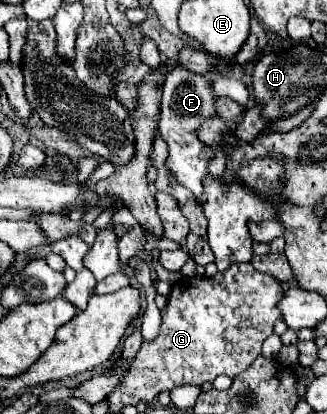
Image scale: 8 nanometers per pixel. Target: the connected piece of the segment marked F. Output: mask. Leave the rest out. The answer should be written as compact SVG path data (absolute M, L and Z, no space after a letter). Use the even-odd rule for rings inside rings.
M184 67L172 69L164 81L164 97L162 97L162 105L160 105L160 123L158 123L158 131L170 149L164 165L170 171L170 175L182 187L188 187L196 197L202 193L202 177L208 173L206 163L214 155L210 145L206 145L198 139L198 129L206 119L218 117L216 115L216 97L218 95L214 93L214 89L210 87L210 83L206 81L204 75L190 73Z

